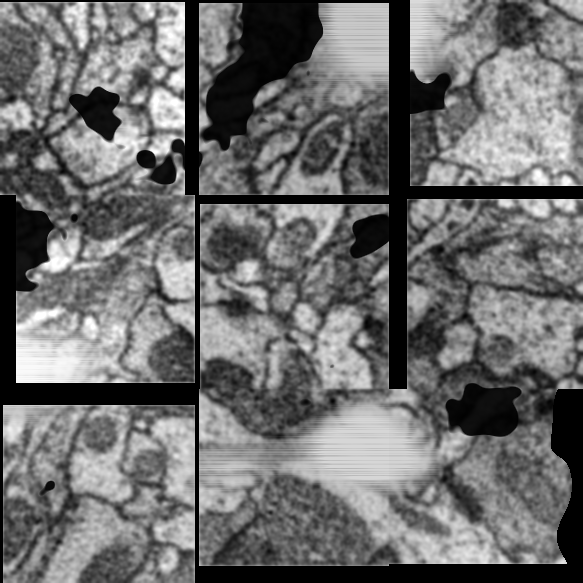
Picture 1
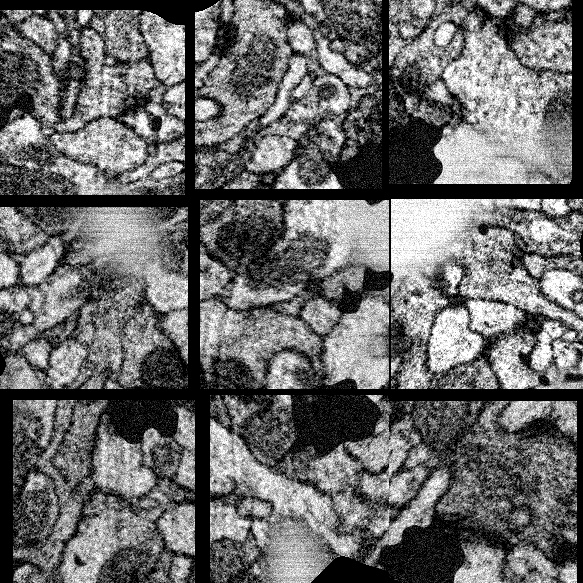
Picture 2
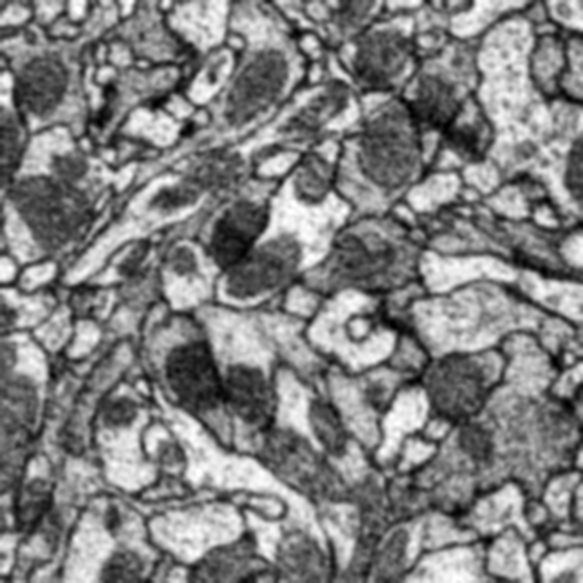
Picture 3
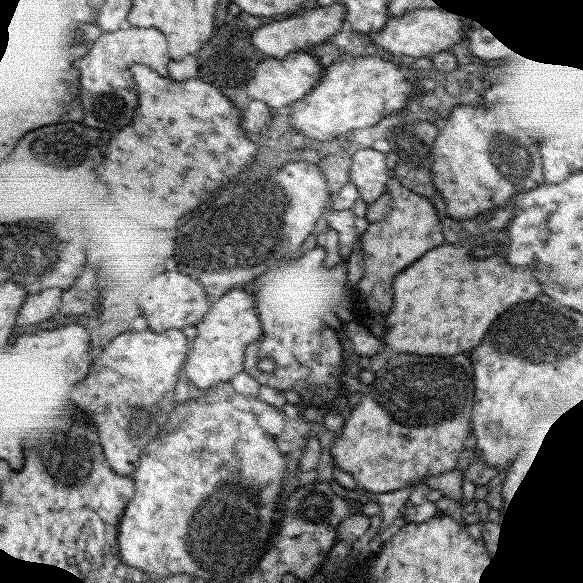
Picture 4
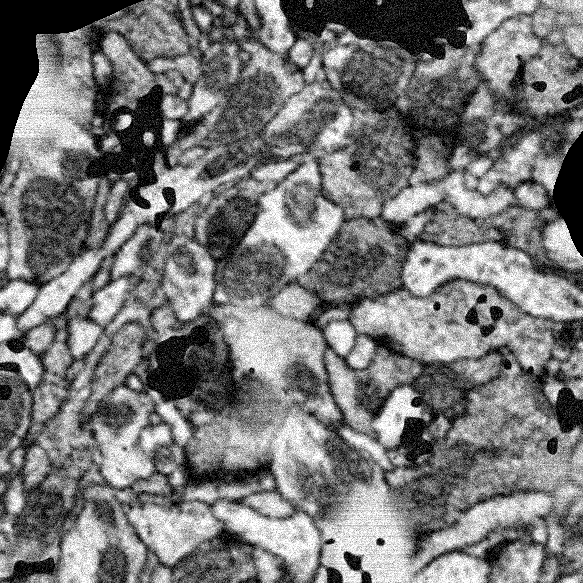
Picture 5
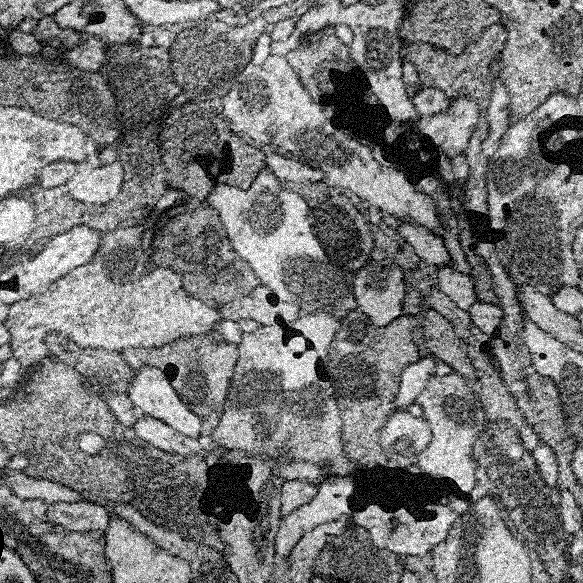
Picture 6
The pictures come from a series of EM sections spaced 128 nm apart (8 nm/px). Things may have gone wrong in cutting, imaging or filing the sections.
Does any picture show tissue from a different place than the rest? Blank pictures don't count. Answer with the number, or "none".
4

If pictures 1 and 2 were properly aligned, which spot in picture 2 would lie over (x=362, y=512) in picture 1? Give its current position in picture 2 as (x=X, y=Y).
(x=348, y=543)

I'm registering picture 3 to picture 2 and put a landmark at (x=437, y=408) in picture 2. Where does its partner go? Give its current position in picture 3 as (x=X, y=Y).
(x=447, y=387)

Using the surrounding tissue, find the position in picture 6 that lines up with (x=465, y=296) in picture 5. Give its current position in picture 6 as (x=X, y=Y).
(x=99, y=282)

